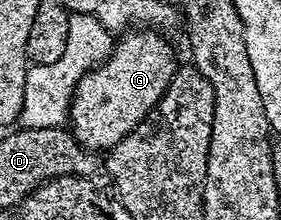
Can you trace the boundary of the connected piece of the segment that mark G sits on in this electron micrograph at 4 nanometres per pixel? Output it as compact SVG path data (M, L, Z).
M135 28L126 31L122 37L113 42L110 55L90 72L86 73L74 89L74 98L70 100L70 116L68 128L74 138L86 149L109 151L113 145L120 143L124 135L131 133L141 121L147 117L174 77L174 72L180 68L179 62L174 62L174 49L169 45L163 34L152 29Z

